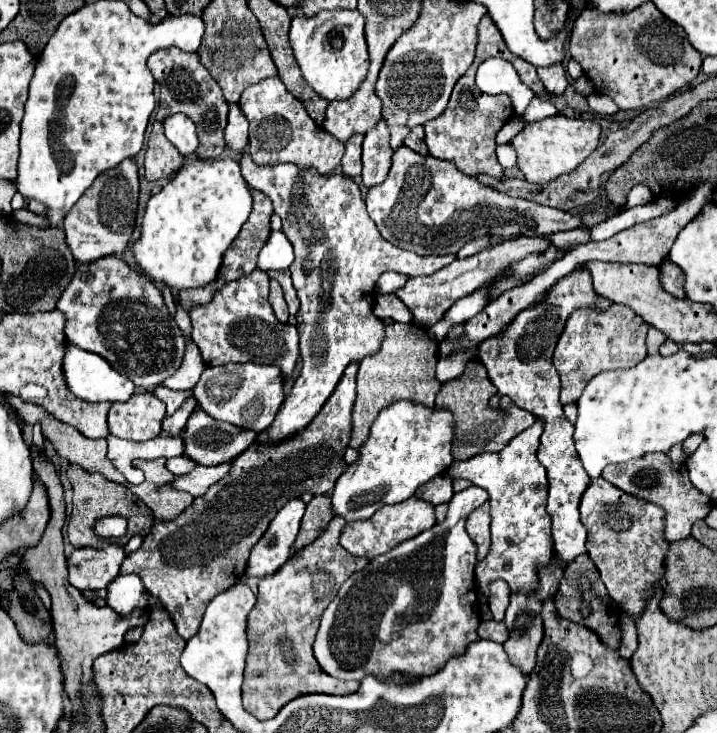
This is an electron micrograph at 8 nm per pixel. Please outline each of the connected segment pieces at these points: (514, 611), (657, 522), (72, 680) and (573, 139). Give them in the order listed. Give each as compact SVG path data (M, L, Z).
M544 593L536 595L512 595L510 605L506 609L504 625L510 631L508 641L504 643L504 651L514 667L518 667L524 675L530 675L536 665L536 649L544 637L542 619L540 619L540 601Z
M602 477L590 481L580 499L580 521L588 529L586 549L598 573L622 611L638 617L652 585L662 575L668 541L664 539L664 509L644 499L632 497Z
M32 449L34 457L34 471L40 475L42 483L48 489L48 499L52 507L52 519L40 539L40 543L24 553L22 565L24 573L32 581L40 581L50 597L52 597L52 621L54 621L54 645L58 649L60 665L64 671L64 689L70 697L70 715L76 711L76 691L80 691L80 683L84 679L92 679L92 661L100 657L102 653L108 653L112 649L120 649L124 641L124 633L132 627L144 625L148 621L148 615L132 615L132 619L116 619L112 615L110 607L96 607L94 603L88 603L82 593L70 585L68 581L68 571L66 571L66 557L64 557L64 545L62 545L62 525L64 525L64 495L62 495L62 485L58 479L58 473L54 471L54 465L36 449Z
M562 113L526 125L512 141L518 155L518 167L530 183L548 183L550 179L570 173L576 169L596 147L600 137L600 125L594 121L582 121L576 117L566 117Z

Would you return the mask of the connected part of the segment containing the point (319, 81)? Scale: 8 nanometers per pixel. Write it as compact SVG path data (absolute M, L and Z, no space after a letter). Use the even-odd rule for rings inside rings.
M334 9L320 11L314 17L296 15L290 27L290 45L294 49L294 57L300 65L300 71L306 83L324 99L348 99L352 91L356 91L368 75L368 47L364 37L366 19L360 11Z

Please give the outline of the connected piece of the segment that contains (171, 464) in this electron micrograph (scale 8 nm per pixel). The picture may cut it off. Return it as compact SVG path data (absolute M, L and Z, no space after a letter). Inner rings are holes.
M180 455L180 457L172 457L166 461L166 467L170 471L174 471L174 475L184 475L188 471L192 471L196 467L196 463L192 459L188 459L186 455Z

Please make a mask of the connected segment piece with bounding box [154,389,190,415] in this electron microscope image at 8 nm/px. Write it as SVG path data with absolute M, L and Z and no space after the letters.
M154 389L154 393L166 403L168 407L168 415L172 415L186 399L188 399L188 393L190 391L172 391L172 389Z

